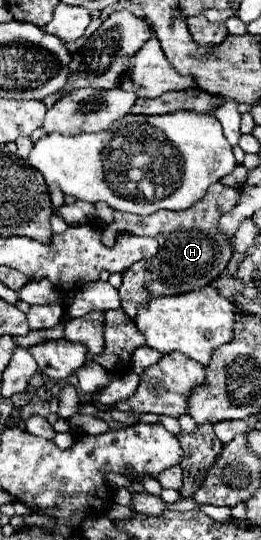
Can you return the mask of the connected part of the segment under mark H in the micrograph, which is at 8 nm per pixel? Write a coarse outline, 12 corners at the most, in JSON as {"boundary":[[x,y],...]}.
{"boundary":[[238,190],[188,210],[114,212],[114,230],[160,230],[154,260],[124,272],[122,310],[210,284],[232,258],[216,230]]}

